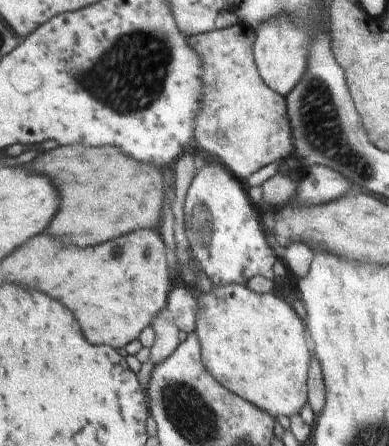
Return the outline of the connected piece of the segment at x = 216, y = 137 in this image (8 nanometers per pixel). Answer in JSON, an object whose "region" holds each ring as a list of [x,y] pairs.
{"region":[[[238,22],[189,40],[205,62],[205,104],[197,121],[197,147],[219,160],[245,182],[272,162],[286,162],[295,146],[286,97],[278,94],[259,73],[255,59],[256,31]]]}

